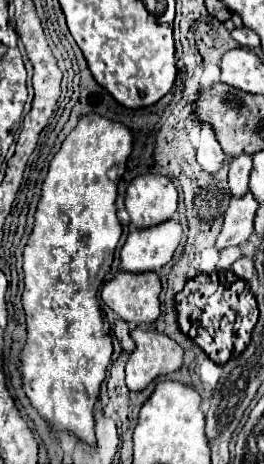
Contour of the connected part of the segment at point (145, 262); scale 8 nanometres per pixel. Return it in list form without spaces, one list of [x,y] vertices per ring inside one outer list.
[[[178,220],[132,232],[120,248],[120,266],[124,272],[158,272],[166,266],[180,244],[182,228]]]

